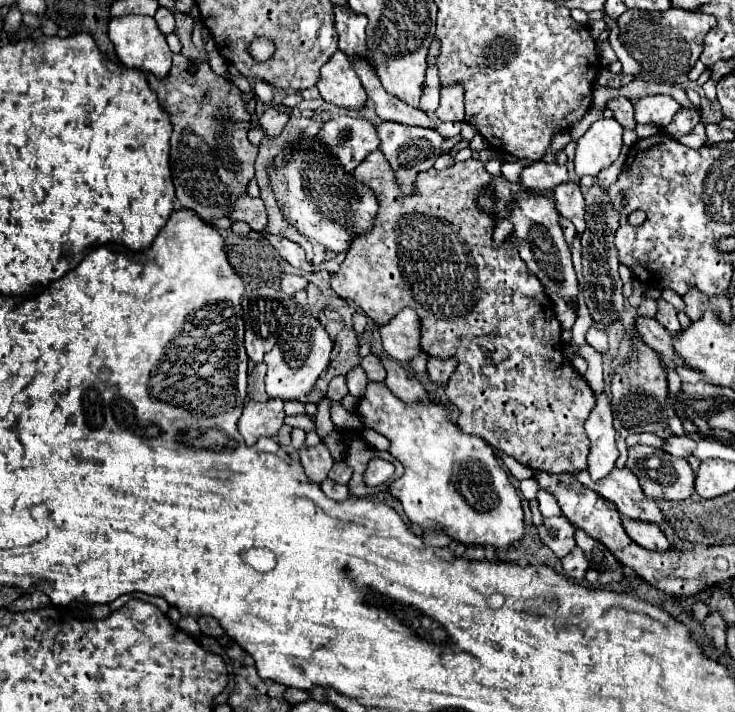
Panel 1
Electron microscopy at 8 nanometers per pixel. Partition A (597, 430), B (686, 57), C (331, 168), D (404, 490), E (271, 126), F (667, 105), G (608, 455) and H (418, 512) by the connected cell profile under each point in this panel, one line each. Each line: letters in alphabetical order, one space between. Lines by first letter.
A G
B
C
D H
E
F

